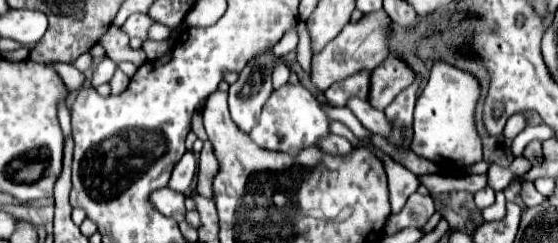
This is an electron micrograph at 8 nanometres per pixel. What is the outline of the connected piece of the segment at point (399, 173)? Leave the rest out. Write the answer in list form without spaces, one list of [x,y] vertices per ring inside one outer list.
[[[369,144],[367,148],[371,148],[375,152],[375,156],[383,162],[385,166],[385,172],[387,172],[387,178],[389,178],[389,200],[391,200],[391,212],[397,214],[401,212],[401,208],[405,206],[407,198],[417,190],[417,186],[421,184],[419,182],[419,176],[413,174],[411,170],[407,170],[405,166],[397,164],[391,156],[387,156],[383,150],[375,148],[373,144]]]

